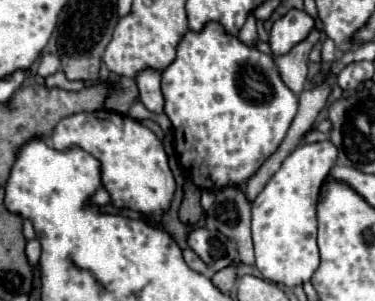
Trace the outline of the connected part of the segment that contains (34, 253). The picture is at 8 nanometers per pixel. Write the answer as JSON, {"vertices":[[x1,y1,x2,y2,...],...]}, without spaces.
{"vertices":[[33,238,33,240,29,240,27,242,27,258,29,258,29,264,31,266,35,266,37,264,37,260,39,260,39,256,41,256,41,246,39,246,39,240,37,238]]}

